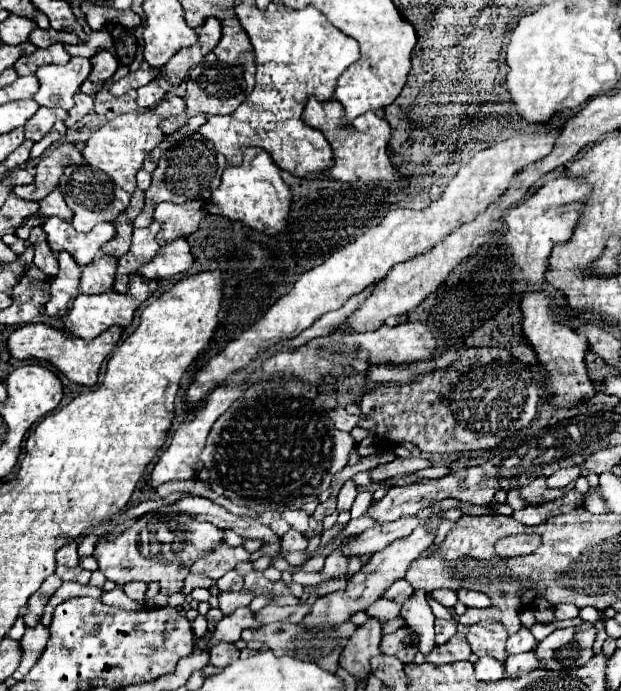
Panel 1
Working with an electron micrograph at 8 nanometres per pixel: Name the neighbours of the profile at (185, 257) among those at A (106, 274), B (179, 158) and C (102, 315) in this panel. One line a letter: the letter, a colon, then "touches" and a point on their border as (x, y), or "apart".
A: apart
B: apart
C: touches (151, 279)

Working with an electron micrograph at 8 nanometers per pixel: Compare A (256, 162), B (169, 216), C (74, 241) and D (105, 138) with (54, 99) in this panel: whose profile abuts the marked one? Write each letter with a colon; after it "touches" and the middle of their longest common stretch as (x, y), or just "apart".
A: apart
B: apart
C: apart
D: apart

